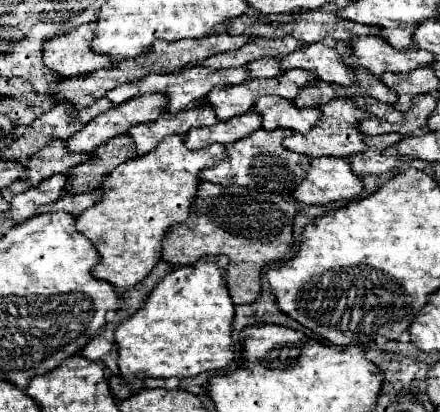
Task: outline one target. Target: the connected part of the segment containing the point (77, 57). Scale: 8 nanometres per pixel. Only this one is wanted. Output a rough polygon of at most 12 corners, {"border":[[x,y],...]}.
{"border":[[91,25],[53,33],[43,63],[59,77],[115,67],[93,53]]}

